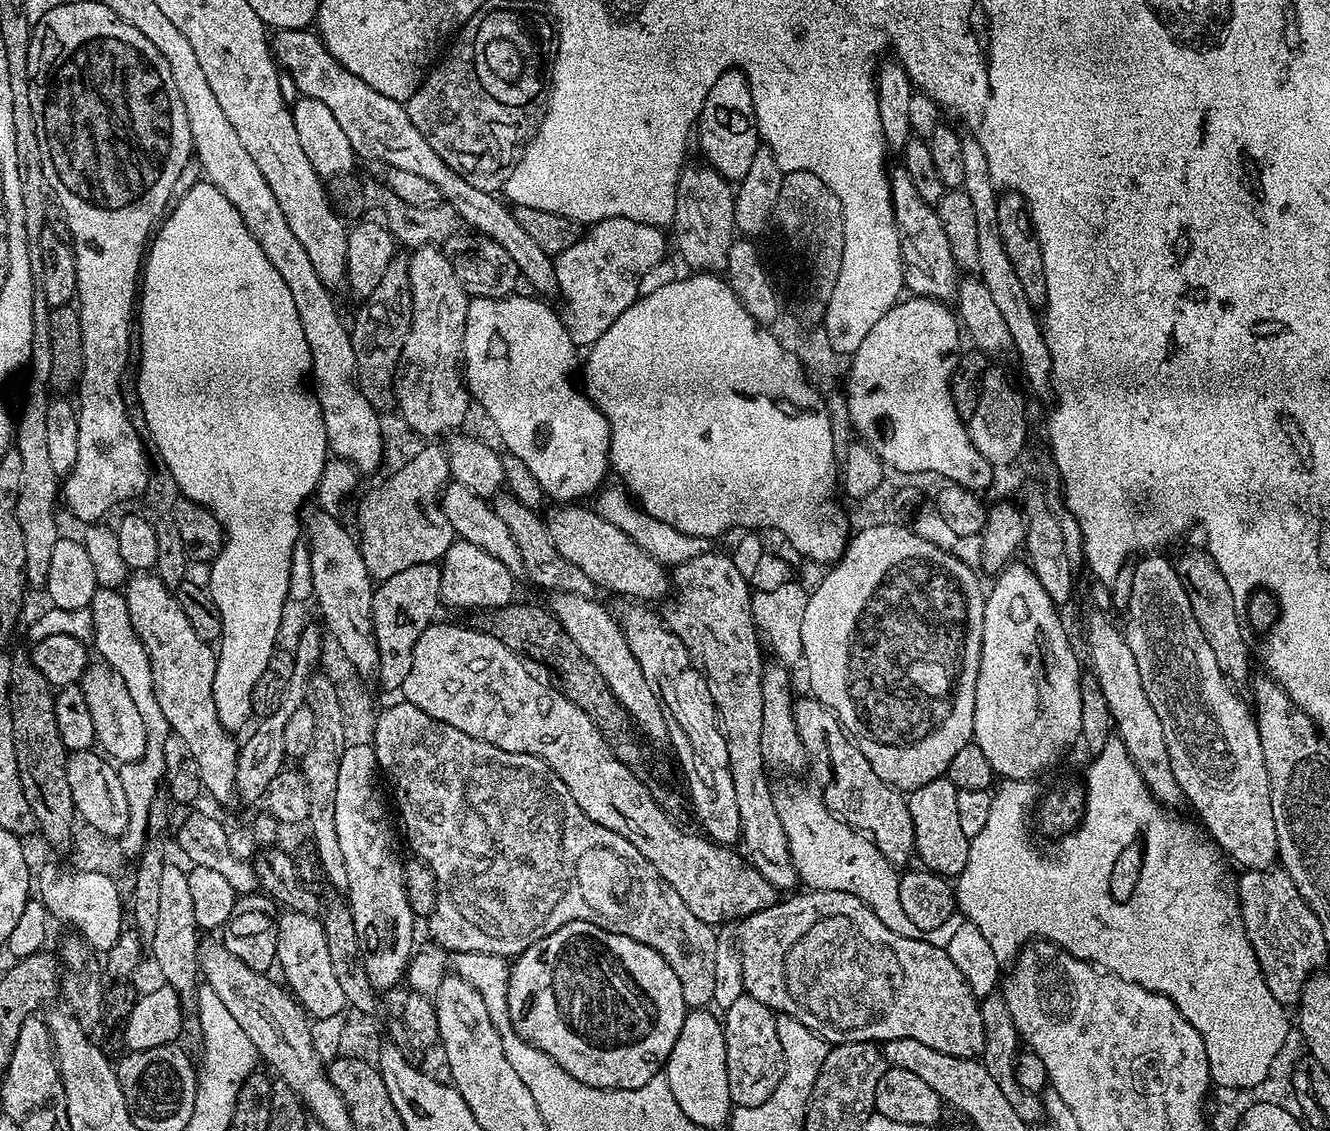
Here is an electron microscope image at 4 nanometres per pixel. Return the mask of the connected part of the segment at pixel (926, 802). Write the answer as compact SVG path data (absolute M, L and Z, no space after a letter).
M947 775L934 778L934 782L926 782L926 786L918 786L914 791L907 793L908 809L914 822L914 838L916 839L916 851L925 869L935 872L937 876L955 878L966 866L968 857L969 838L962 834L961 824L958 819L958 794L960 789L954 786L954 782L948 780Z

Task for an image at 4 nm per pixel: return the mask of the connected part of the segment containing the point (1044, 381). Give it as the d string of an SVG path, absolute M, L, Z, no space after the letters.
M974 136L962 138L963 152L963 191L973 203L974 216L977 219L978 229L978 258L975 267L980 280L989 291L989 295L996 303L998 311L1005 319L1006 328L1010 332L1013 351L1018 354L1022 374L1028 384L1031 394L1048 404L1055 401L1055 392L1052 389L1052 359L1049 347L1046 346L1044 333L1035 307L1026 298L1026 290L1022 287L1021 279L1014 271L1010 258L1006 255L1002 236L998 229L997 189L989 176L989 167L986 156L982 153L981 144Z

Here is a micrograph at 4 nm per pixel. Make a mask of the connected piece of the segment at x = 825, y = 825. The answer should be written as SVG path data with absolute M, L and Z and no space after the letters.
M780 792L775 793L778 818L782 818L782 828L786 830L786 842L790 846L790 854L794 858L796 875L804 880L809 889L821 892L822 890L838 890L846 894L854 894L862 898L870 906L878 918L888 920L888 900L890 904L890 884L888 888L888 871L893 871L894 866L885 858L876 845L865 833L845 824L839 816L834 815L819 795L812 792Z

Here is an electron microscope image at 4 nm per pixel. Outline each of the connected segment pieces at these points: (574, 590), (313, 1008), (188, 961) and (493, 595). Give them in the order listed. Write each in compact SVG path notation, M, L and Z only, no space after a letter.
M511 494L497 495L494 507L498 518L502 518L502 522L506 522L506 530L510 530L514 542L518 542L518 551L522 554L524 576L527 579L532 579L540 588L548 588L549 593L593 595L594 585L590 582L590 578L586 578L586 574L582 574L582 570L578 570L578 566L574 566L574 562L566 562L566 558L562 558L562 554L558 554L548 533L545 517L539 516L541 513L537 509L522 506L522 502L518 502Z
M297 911L282 914L276 920L276 958L287 987L313 1019L342 1014L348 1003L331 965L321 919Z
M164 880L164 888L160 890L157 929L154 930L150 948L163 978L166 979L163 981L179 994L180 1001L186 1008L195 1007L196 990L200 984L198 935L189 880Z
M459 538L453 540L450 550L446 550L440 564L440 599L452 608L472 608L487 610L501 608L513 603L512 583L514 577L510 570L494 554L486 554L482 546Z

